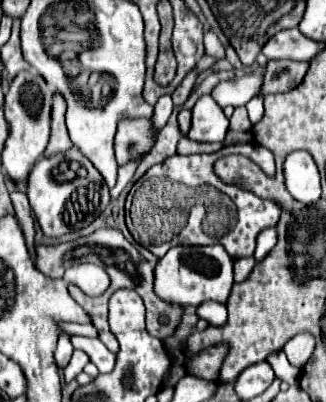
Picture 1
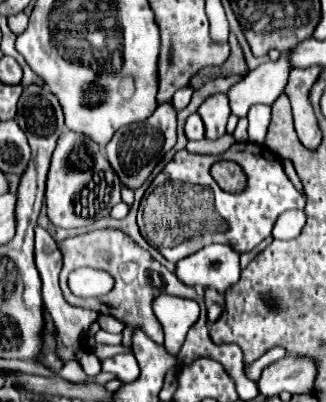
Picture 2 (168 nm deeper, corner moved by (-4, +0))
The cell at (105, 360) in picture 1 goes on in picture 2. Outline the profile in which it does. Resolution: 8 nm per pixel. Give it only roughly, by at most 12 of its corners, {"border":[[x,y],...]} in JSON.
{"border":[[120,353],[102,361],[102,371],[128,383],[138,377],[132,353]]}

